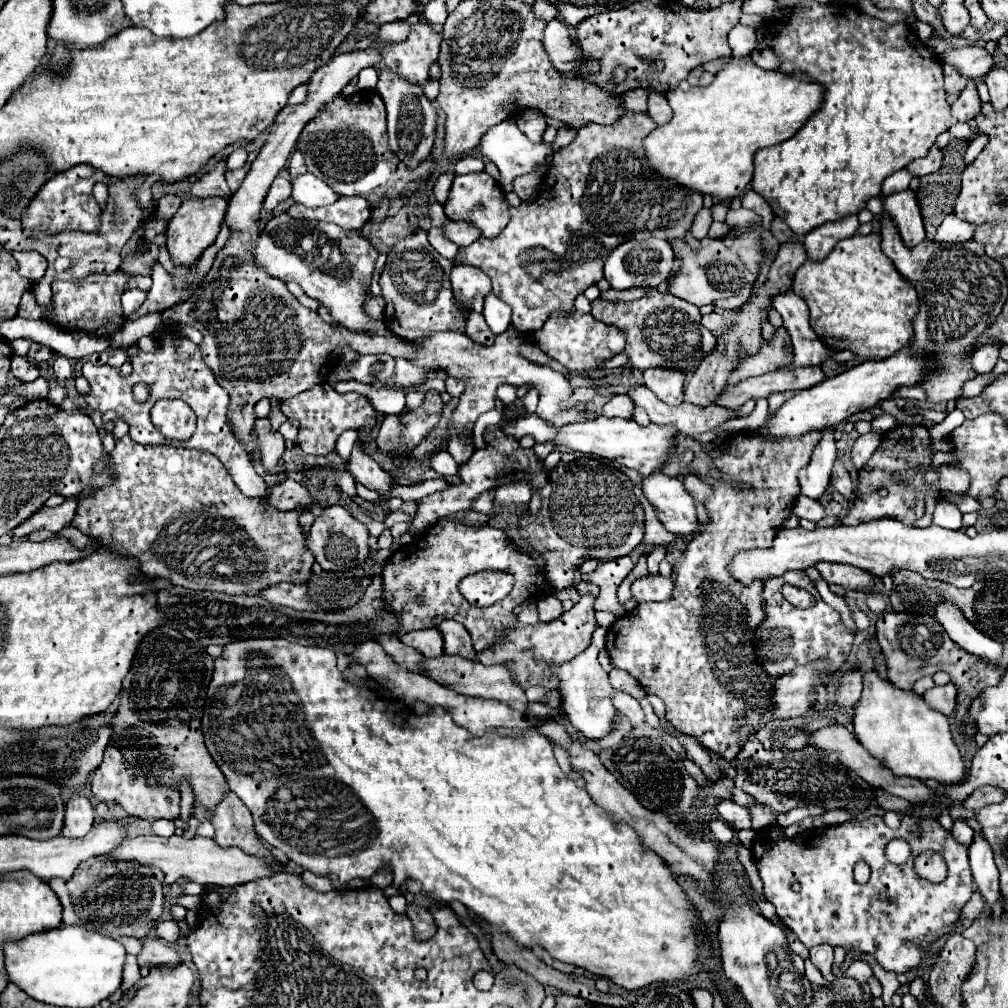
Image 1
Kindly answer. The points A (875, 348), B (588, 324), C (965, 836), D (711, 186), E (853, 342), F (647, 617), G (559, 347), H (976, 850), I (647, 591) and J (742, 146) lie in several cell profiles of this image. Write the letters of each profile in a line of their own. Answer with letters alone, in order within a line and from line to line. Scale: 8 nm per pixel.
A E
B G
C
D J
F
H
I

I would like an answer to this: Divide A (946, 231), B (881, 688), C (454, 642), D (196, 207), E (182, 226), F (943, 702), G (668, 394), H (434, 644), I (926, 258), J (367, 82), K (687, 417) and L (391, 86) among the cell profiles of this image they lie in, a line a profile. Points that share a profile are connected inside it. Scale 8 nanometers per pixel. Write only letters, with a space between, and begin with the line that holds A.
A
B
C
D E
F
G
H
I
J
K
L

